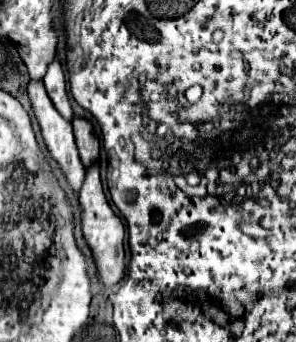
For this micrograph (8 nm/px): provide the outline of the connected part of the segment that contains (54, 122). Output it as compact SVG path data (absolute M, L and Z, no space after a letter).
M29 82L29 100L35 112L35 118L41 128L43 142L49 150L49 156L59 164L63 170L71 190L75 196L79 196L79 190L85 180L85 168L81 166L81 160L77 158L77 144L73 138L73 128L65 118L53 110L53 104L49 102L49 96L45 94L43 82Z

